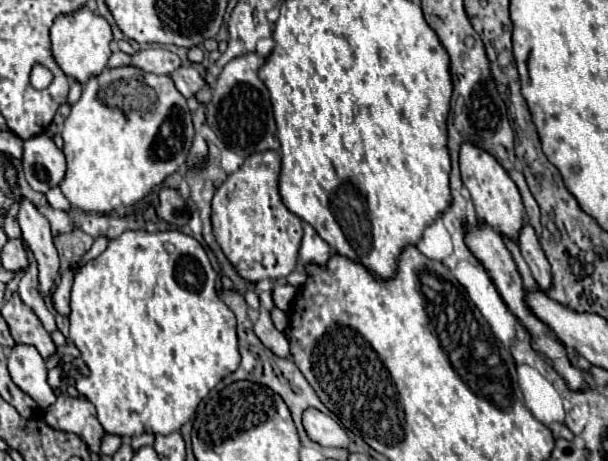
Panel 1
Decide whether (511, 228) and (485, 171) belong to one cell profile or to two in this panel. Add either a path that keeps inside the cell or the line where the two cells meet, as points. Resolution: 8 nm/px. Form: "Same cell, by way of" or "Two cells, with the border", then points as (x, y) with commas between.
Same cell, by way of (498, 198)

